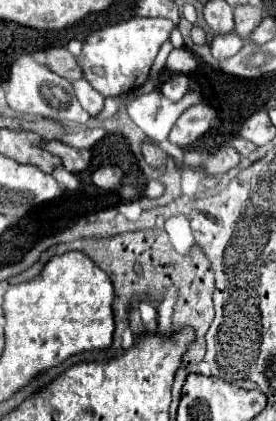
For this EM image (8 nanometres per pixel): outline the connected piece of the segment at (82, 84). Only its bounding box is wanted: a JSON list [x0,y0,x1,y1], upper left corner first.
[73,79,107,117]

